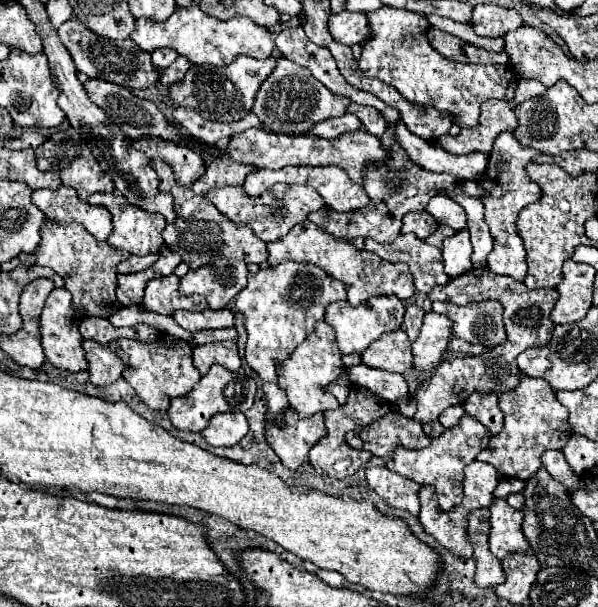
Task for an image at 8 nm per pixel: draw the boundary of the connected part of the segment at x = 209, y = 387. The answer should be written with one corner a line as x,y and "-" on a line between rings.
211,366
209,374
203,376
191,392
187,392
185,396
179,396
179,398
171,398
167,416
173,424
173,428
177,428
181,432
203,432
207,428
207,422
215,414
231,412
231,410
245,412
247,408
251,408
255,390
257,390
257,384
251,376
247,376
243,372
231,374
231,372
223,370
223,366

